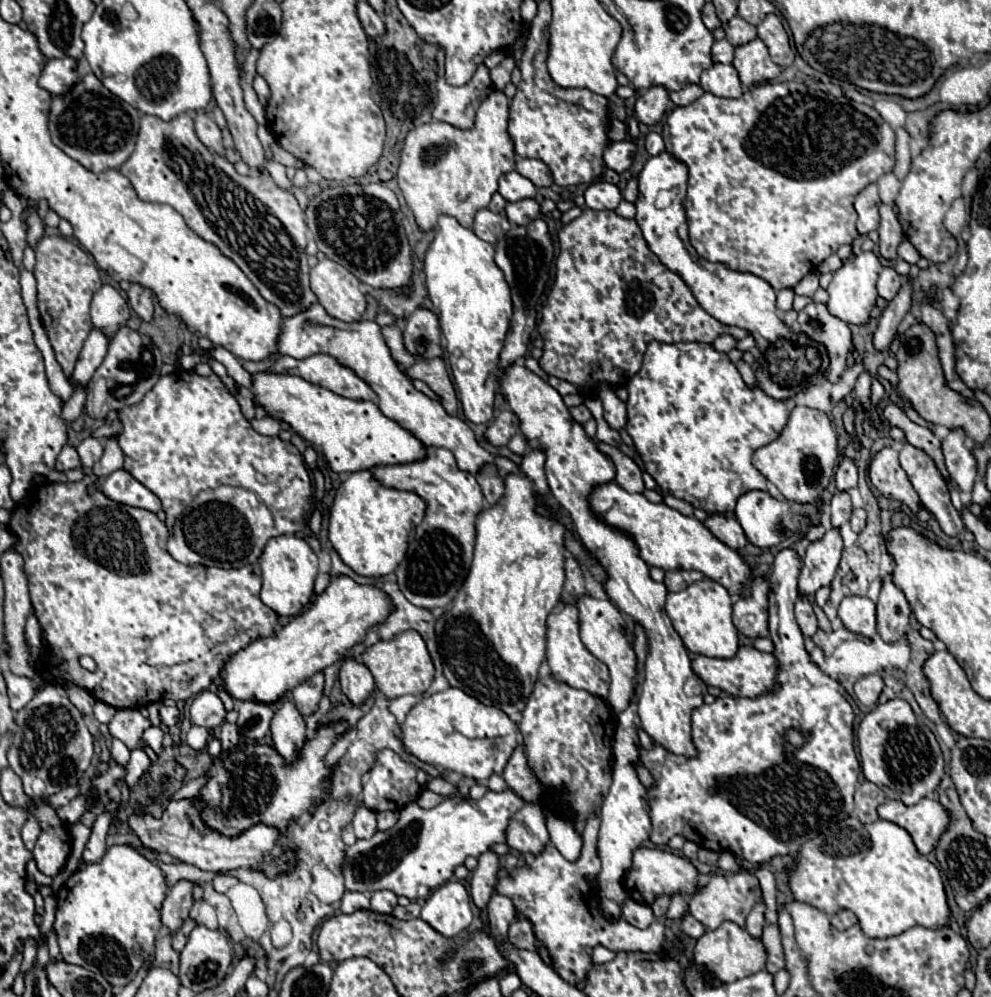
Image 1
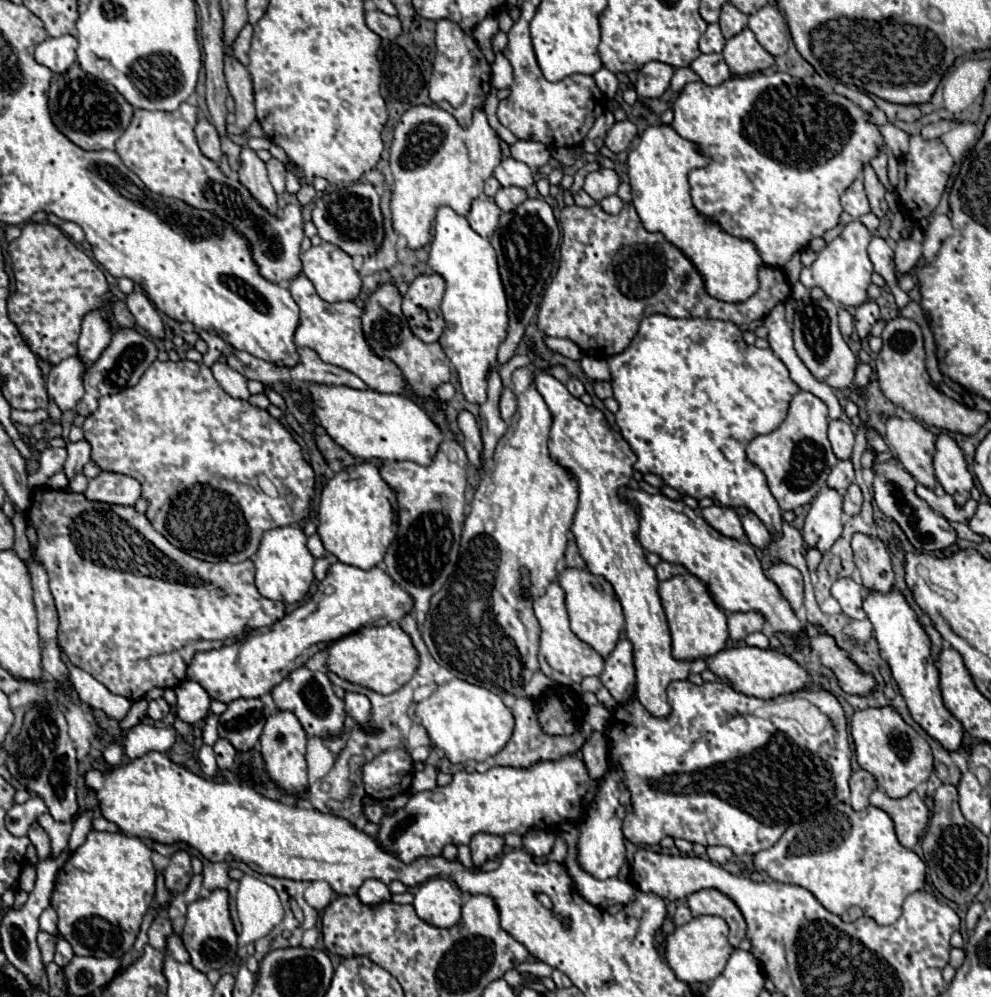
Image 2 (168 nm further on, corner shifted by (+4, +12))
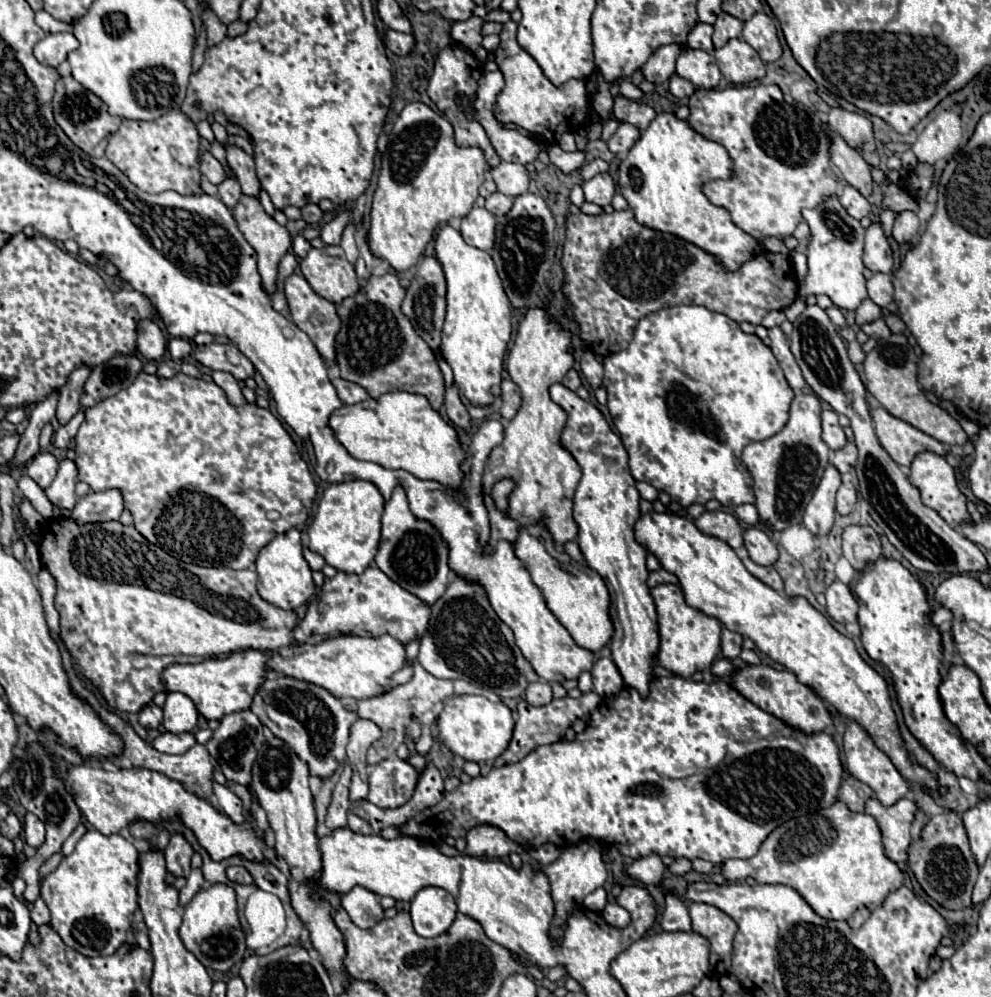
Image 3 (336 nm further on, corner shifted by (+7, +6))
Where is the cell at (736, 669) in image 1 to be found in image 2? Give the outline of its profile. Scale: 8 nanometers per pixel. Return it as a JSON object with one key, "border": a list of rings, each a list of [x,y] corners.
{"border":[[[736,646],[736,648],[724,650],[724,654],[720,652],[718,656],[706,658],[706,664],[716,676],[722,678],[722,682],[730,684],[736,692],[742,692],[742,694],[754,696],[754,698],[768,700],[768,698],[776,698],[776,696],[790,694],[790,692],[796,692],[796,690],[802,690],[802,688],[810,686],[806,668],[798,666],[786,654],[776,652],[776,650],[760,650],[760,648],[752,648],[752,646]]]}

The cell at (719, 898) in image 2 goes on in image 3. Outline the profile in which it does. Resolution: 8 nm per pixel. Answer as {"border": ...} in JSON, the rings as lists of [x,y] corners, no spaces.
{"border":[[[701,902],[689,906],[689,916],[693,920],[693,932],[711,942],[711,976],[731,972],[731,946],[737,934],[735,920],[719,908]]]}

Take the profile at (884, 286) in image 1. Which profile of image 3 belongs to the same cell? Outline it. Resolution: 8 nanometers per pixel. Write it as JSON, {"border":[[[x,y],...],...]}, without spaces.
{"border":[[[873,222],[867,228],[865,234],[865,248],[863,248],[863,262],[871,272],[883,272],[891,274],[893,270],[893,258],[891,258],[891,248],[887,244],[887,238],[881,230],[879,222]]]}

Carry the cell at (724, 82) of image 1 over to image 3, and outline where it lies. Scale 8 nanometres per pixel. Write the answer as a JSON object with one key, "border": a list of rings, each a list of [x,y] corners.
{"border":[[[683,48],[677,58],[677,74],[687,78],[697,88],[717,88],[721,80],[721,70],[715,58],[703,50]]]}

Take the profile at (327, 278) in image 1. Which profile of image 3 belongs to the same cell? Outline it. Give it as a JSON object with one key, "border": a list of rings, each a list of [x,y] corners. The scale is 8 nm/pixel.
{"border":[[[341,246],[311,248],[309,254],[301,258],[299,268],[315,294],[333,304],[341,304],[359,292],[355,268],[347,262]]]}

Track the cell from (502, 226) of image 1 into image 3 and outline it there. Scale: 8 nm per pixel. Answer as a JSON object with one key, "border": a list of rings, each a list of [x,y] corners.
{"border":[[[473,206],[473,210],[461,220],[461,234],[467,244],[489,252],[495,238],[495,216],[481,206]]]}

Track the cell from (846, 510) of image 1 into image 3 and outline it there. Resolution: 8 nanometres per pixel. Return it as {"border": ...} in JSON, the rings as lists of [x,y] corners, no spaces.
{"border":[[[847,442],[843,450],[837,450],[837,452],[831,454],[831,464],[833,464],[841,474],[847,474],[847,472],[853,468],[855,460],[857,460],[857,448],[855,448],[855,444],[851,444],[851,442]]]}

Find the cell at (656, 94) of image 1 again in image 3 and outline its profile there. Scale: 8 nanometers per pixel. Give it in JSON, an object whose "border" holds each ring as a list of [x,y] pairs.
{"border":[[[661,46],[659,50],[655,50],[655,54],[651,54],[651,58],[641,68],[643,78],[651,84],[667,82],[675,74],[675,62],[679,52],[679,46]]]}

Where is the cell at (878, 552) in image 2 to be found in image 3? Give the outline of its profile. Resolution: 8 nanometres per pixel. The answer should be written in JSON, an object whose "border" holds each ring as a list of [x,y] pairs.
{"border":[[[847,526],[843,532],[843,556],[855,570],[863,570],[869,562],[879,560],[881,540],[871,526]]]}

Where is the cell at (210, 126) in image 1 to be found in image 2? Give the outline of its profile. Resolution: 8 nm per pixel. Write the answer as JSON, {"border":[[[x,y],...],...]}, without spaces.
{"border":[[[198,120],[196,124],[196,138],[198,138],[198,146],[202,150],[202,154],[214,162],[220,162],[222,158],[222,150],[220,150],[220,138],[216,128],[206,122],[206,120]]]}

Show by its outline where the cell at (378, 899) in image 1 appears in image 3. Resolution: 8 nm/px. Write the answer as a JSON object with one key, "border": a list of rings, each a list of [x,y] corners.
{"border":[[[355,886],[351,892],[343,894],[341,906],[359,928],[371,928],[383,920],[383,906],[379,904],[379,896],[363,886]]]}

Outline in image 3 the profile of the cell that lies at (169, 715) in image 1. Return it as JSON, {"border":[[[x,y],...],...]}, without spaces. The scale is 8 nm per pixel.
{"border":[[[147,704],[141,712],[139,712],[139,722],[143,728],[159,728],[163,720],[163,710],[155,704]]]}

